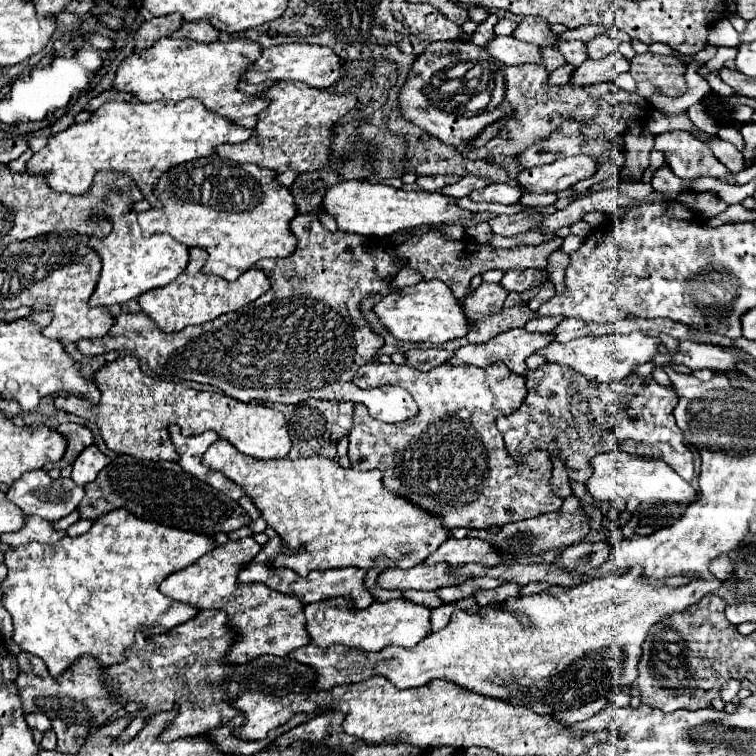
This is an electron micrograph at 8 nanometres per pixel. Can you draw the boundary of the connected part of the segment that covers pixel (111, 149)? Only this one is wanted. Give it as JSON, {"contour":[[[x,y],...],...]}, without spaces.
{"contour":[[[196,99],[182,101],[154,101],[154,103],[104,103],[84,123],[74,123],[68,129],[50,135],[48,145],[34,153],[26,163],[26,173],[44,175],[48,185],[58,193],[84,195],[100,171],[114,171],[130,177],[152,207],[160,207],[152,195],[156,179],[168,167],[206,157],[214,153],[216,145],[240,143],[252,135],[252,129],[242,129],[232,121],[208,111]]]}

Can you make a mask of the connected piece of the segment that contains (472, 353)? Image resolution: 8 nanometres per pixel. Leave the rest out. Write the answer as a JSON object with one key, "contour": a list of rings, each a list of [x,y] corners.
{"contour":[[[510,329],[488,343],[480,345],[466,345],[454,351],[454,357],[448,359],[450,365],[462,365],[462,363],[472,363],[478,367],[490,367],[496,361],[502,361],[508,369],[512,369],[518,375],[524,375],[526,371],[526,359],[546,347],[554,335],[544,335],[544,333],[528,333],[524,329]]]}

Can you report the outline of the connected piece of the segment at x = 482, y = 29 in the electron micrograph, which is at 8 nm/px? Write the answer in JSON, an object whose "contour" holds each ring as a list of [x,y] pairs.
{"contour":[[[488,13],[488,17],[478,25],[478,29],[472,33],[472,37],[470,37],[470,41],[474,43],[474,45],[484,45],[492,35],[494,35],[494,25],[496,25],[496,21],[498,21],[498,15],[496,13]]]}

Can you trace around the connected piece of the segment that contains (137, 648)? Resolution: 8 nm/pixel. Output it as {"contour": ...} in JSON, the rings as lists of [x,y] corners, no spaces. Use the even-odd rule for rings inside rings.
{"contour":[[[200,611],[188,623],[170,629],[156,639],[148,639],[142,631],[136,633],[134,643],[124,651],[128,663],[112,665],[102,671],[102,681],[112,695],[118,695],[124,703],[148,703],[148,709],[138,715],[121,734],[120,741],[129,741],[143,728],[143,717],[148,719],[160,711],[170,711],[179,707],[174,721],[161,734],[163,742],[174,741],[180,737],[190,737],[224,725],[236,715],[234,707],[228,707],[220,699],[218,685],[228,673],[224,665],[224,651],[232,643],[234,635],[228,631],[224,611]],[[116,675],[116,681],[112,679]]]}

